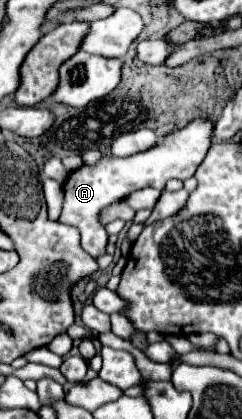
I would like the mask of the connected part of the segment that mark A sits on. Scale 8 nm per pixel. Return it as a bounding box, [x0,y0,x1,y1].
[60,118,214,258]

